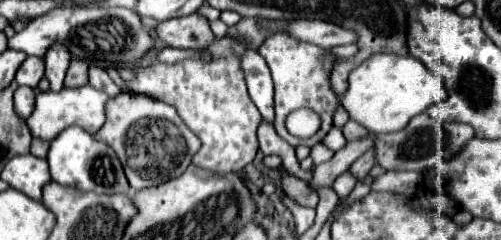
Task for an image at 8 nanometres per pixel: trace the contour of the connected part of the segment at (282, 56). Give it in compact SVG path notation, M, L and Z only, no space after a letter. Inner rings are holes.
M272 34L264 40L264 44L260 46L260 56L266 60L270 72L272 72L272 80L274 80L274 108L276 108L276 122L274 122L274 128L276 132L292 146L298 146L298 144L304 144L304 146L314 146L318 142L322 142L322 138L328 134L328 130L332 128L332 114L338 106L338 96L332 92L330 88L330 70L332 70L332 62L336 60L334 56L330 56L328 60L320 60L320 56L324 54L324 48L320 46L314 46L314 44L304 44L304 42L298 42L290 36L284 36L284 34ZM300 108L310 108L314 110L320 120L322 120L322 126L320 130L310 136L310 138L298 138L298 136L292 136L288 130L286 130L286 118L290 112L294 110L300 110Z

